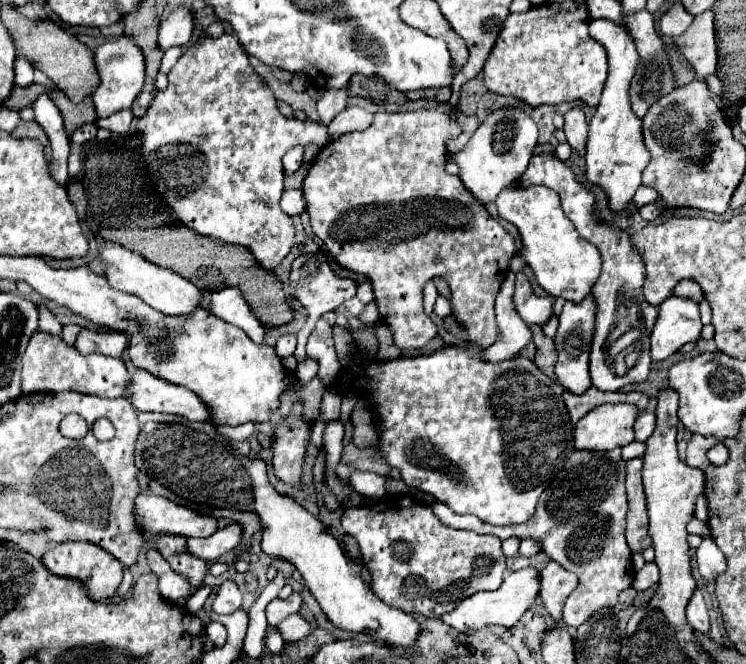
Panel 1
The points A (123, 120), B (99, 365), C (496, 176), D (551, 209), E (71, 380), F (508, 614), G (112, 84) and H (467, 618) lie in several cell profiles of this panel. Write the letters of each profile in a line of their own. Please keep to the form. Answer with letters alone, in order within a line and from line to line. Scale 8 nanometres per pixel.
A
B E
C
D
F H
G

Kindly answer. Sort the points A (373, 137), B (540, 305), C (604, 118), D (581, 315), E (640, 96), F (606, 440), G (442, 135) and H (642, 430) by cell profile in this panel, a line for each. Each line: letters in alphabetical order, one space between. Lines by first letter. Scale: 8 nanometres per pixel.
A G
B
C
D
E
F
H

